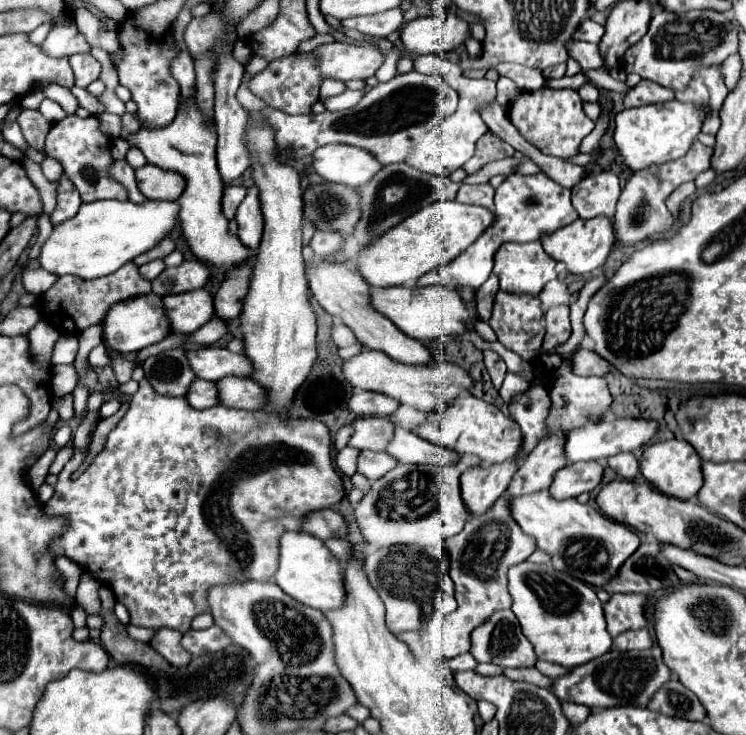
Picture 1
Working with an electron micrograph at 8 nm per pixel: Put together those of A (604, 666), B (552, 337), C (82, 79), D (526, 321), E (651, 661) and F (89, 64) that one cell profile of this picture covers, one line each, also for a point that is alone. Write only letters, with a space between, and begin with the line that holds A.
A E
B
C F
D

